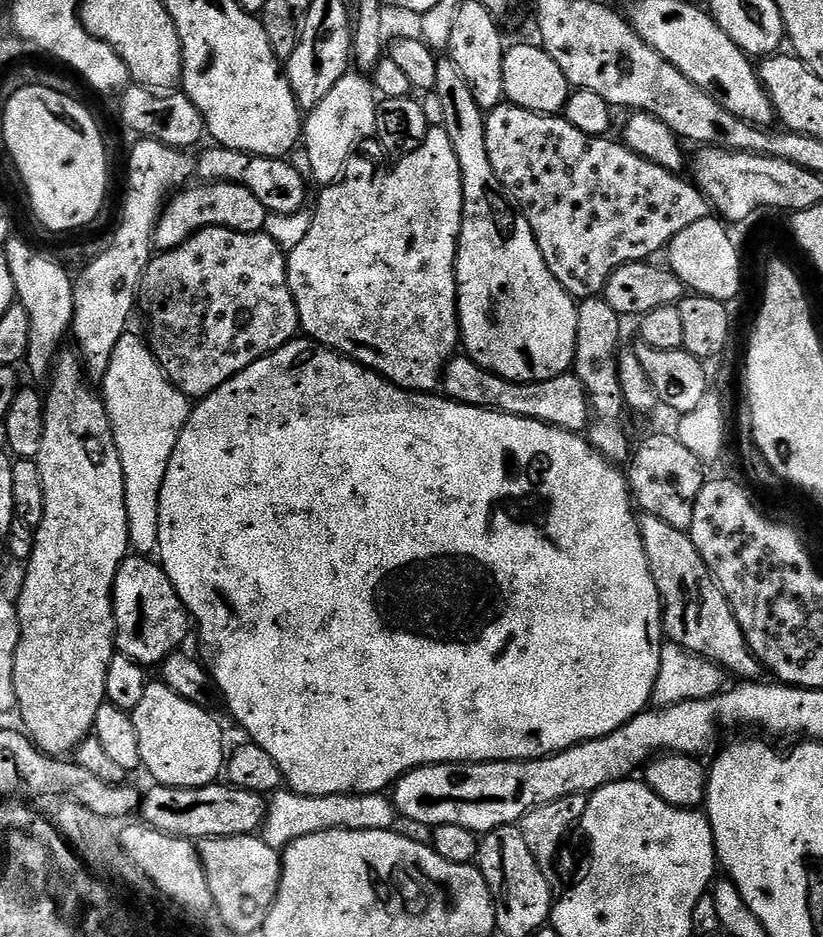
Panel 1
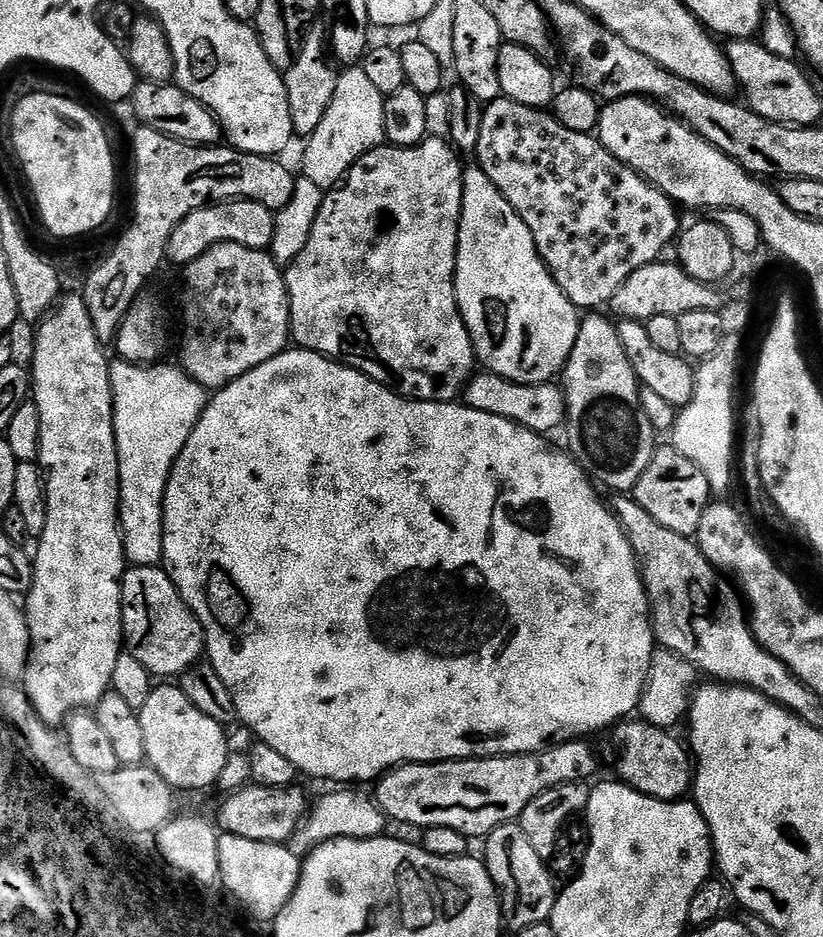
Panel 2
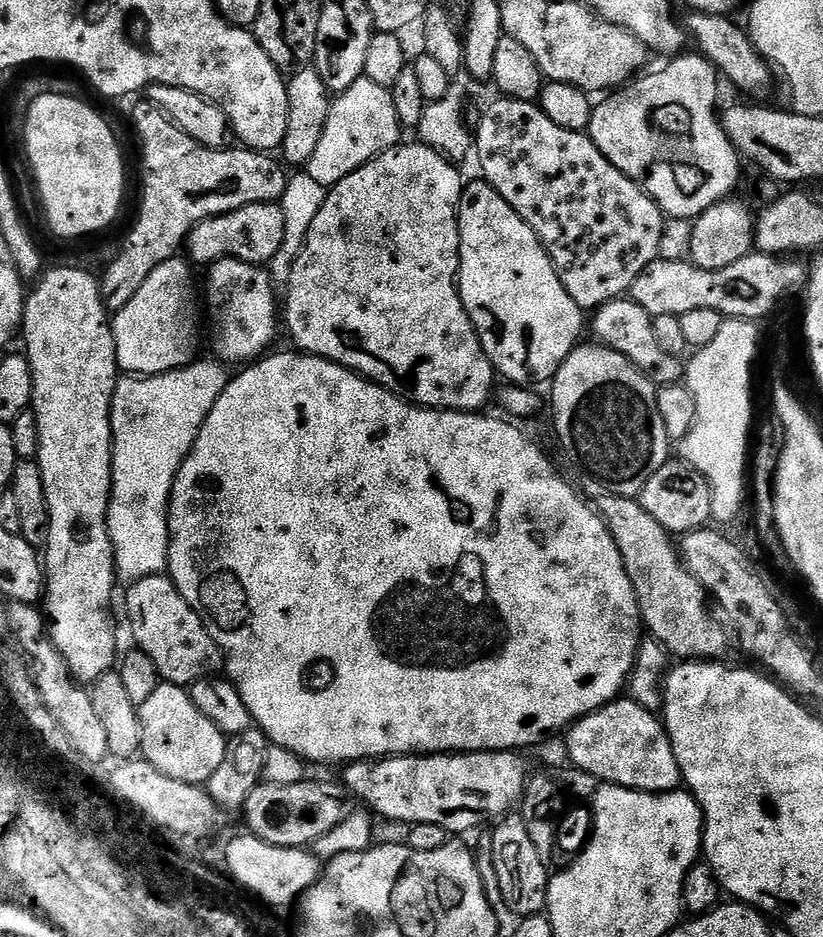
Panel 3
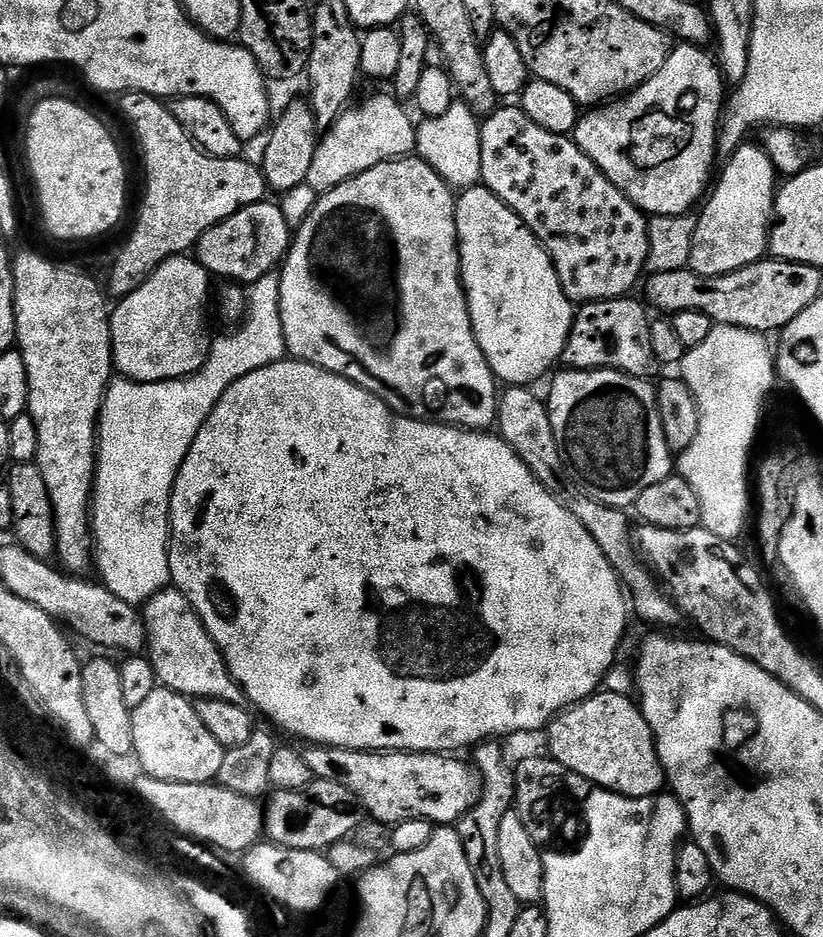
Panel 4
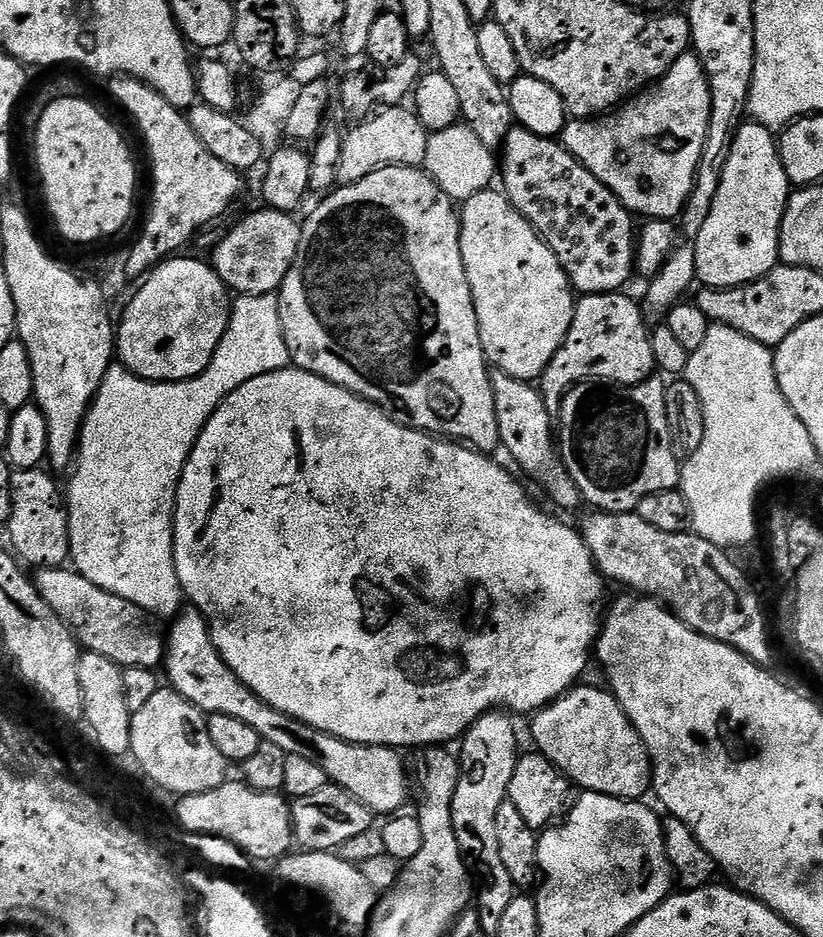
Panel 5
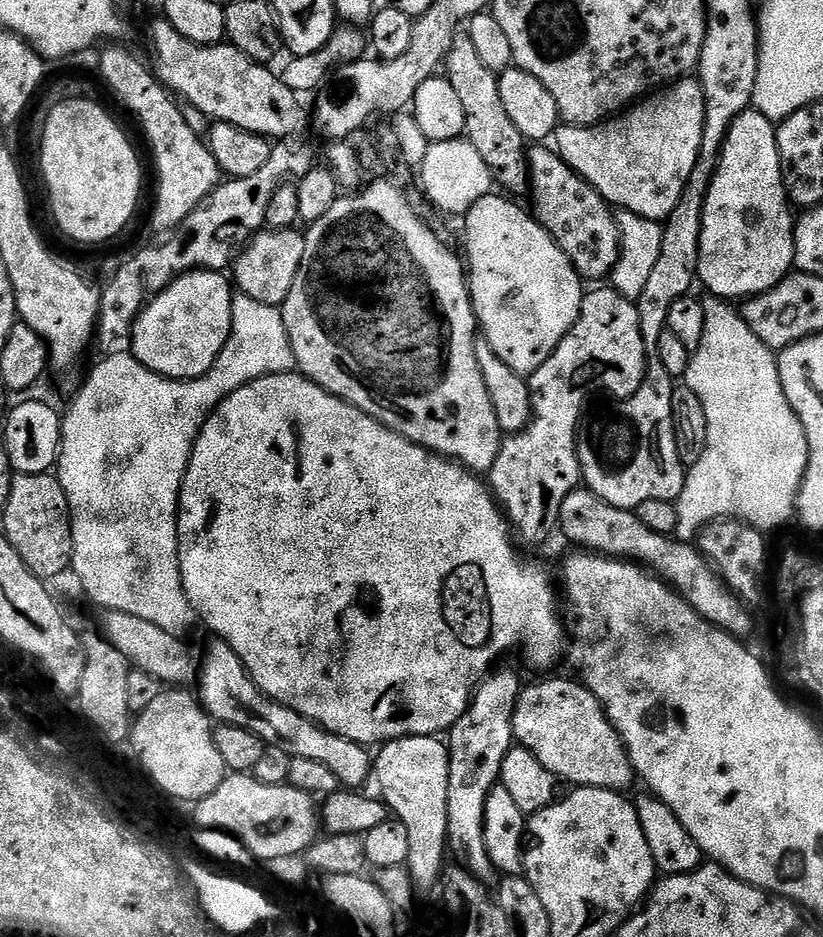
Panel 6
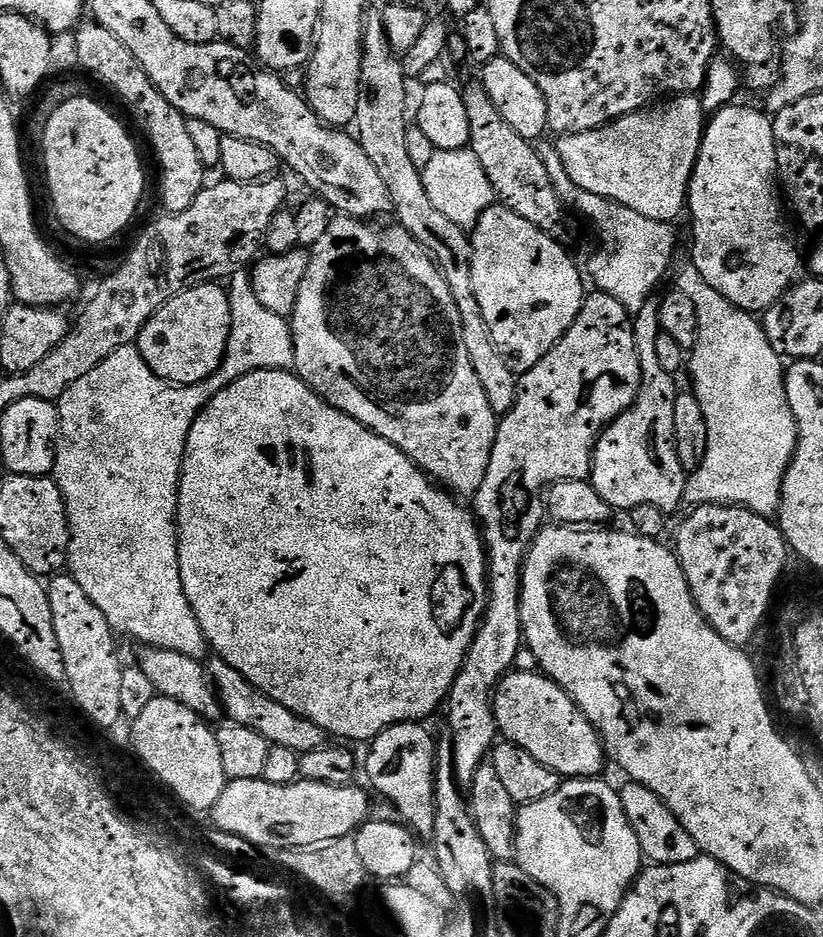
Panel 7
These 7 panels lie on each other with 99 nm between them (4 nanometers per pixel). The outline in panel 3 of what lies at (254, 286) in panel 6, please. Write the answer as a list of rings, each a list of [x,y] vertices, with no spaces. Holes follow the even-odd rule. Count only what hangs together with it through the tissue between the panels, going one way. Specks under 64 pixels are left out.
[[[279,203],[242,206],[238,210],[203,220],[201,224],[194,226],[188,233],[186,256],[196,266],[211,266],[216,260],[226,259],[268,266],[282,246],[283,233]]]

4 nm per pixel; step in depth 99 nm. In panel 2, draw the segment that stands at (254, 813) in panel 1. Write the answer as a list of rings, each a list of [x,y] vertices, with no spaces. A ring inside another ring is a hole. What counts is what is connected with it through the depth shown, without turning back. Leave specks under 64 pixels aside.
[[[249,783],[245,787],[229,791],[225,796],[228,797],[221,802],[220,809],[214,815],[219,831],[267,844],[284,844],[291,840],[294,830],[304,821],[310,807],[310,800],[304,797],[300,786],[267,788],[261,784]]]

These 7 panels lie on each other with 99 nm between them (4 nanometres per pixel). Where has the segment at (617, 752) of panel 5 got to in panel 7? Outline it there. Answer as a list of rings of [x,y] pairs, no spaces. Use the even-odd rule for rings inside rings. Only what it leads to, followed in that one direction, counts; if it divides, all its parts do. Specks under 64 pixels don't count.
[[[513,670],[500,681],[492,698],[499,735],[514,746],[522,746],[526,754],[538,758],[542,766],[550,766],[561,778],[596,778],[606,765],[604,744],[596,728],[582,710],[549,676],[539,671]]]

